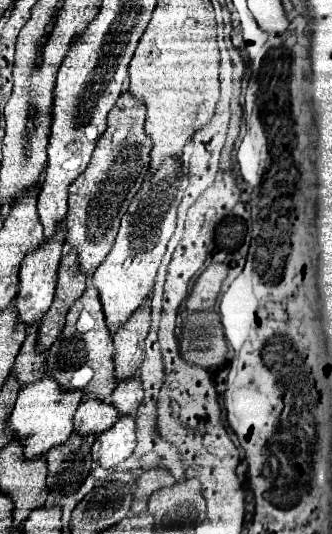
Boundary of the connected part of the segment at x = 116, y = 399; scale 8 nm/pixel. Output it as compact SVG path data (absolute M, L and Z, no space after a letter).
M130 379L130 381L122 381L116 385L114 393L112 393L112 405L118 409L118 415L124 417L126 413L136 413L138 405L142 403L142 385L138 379Z

